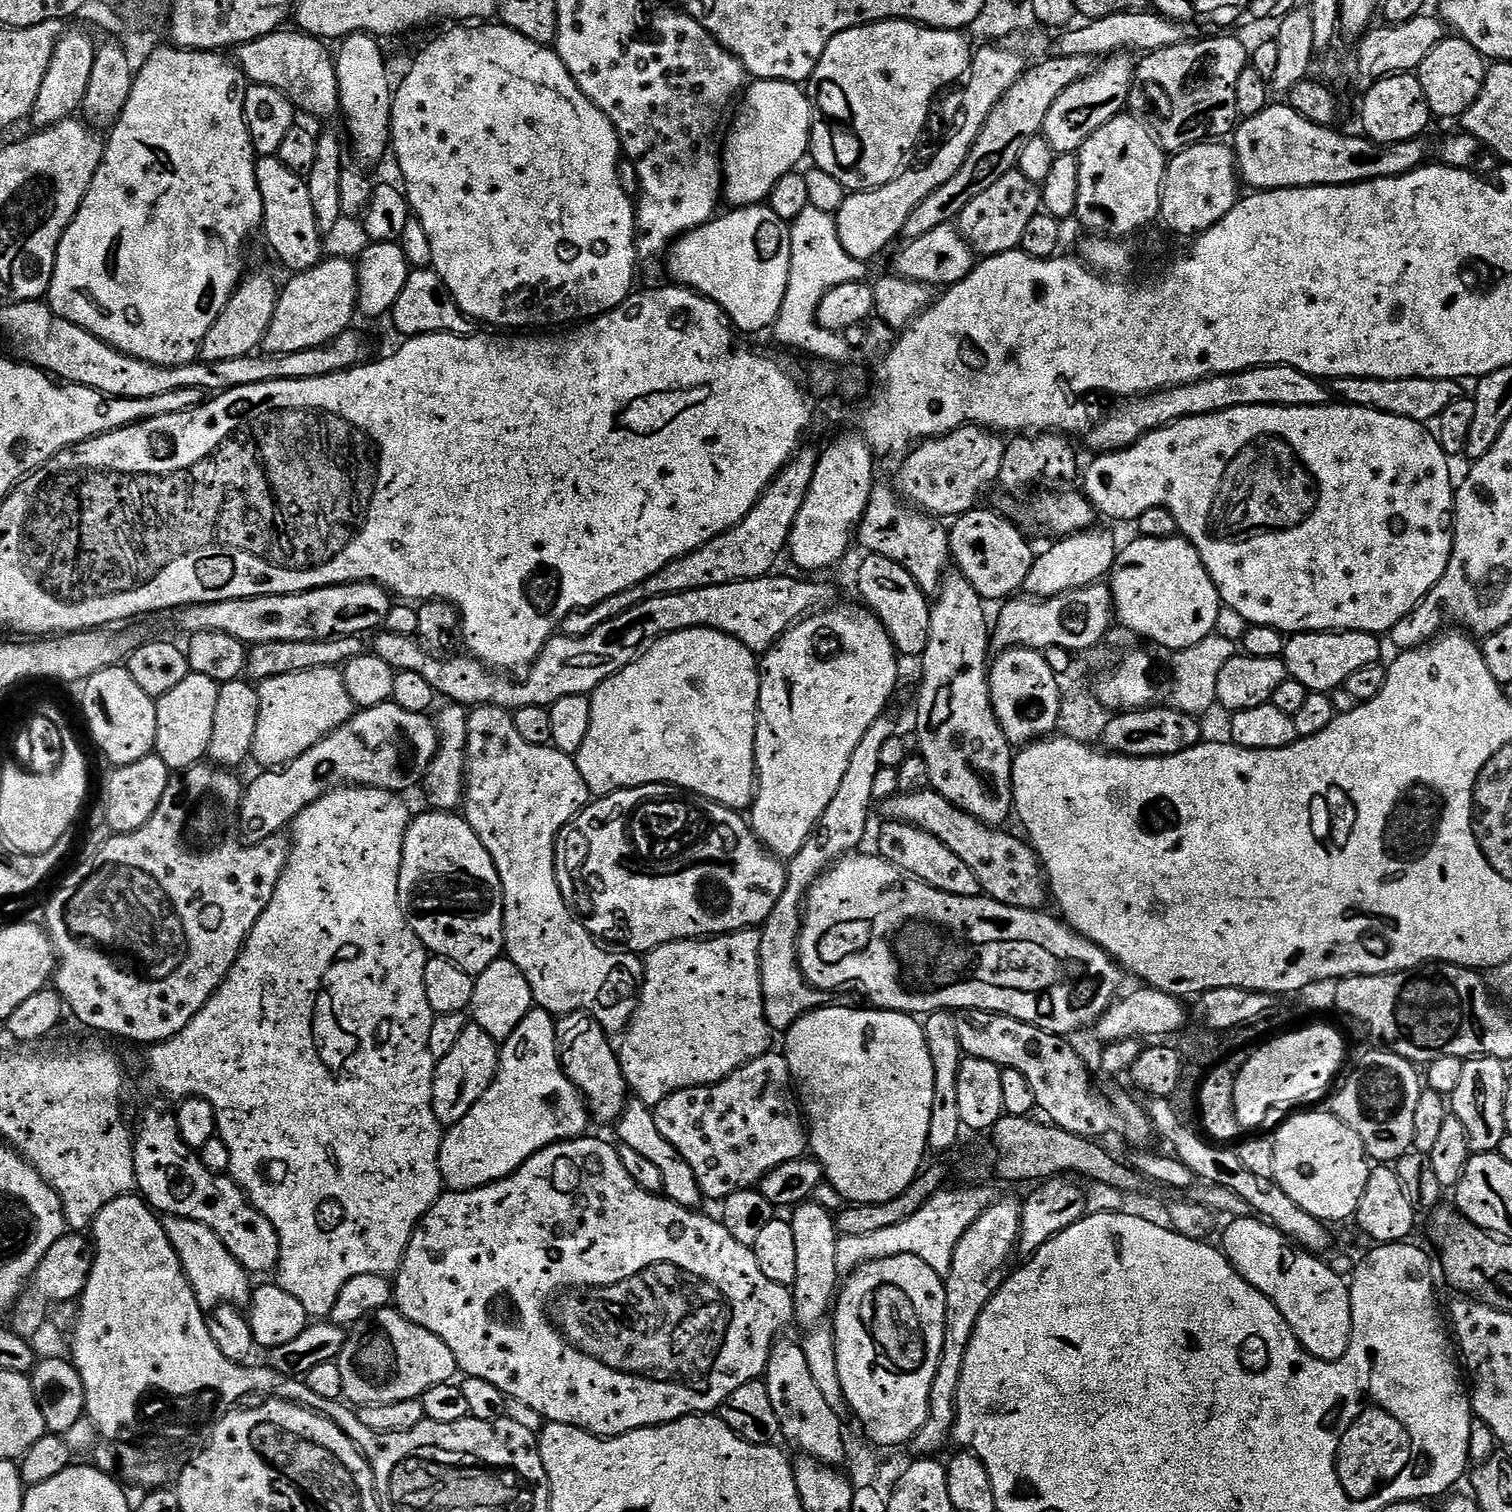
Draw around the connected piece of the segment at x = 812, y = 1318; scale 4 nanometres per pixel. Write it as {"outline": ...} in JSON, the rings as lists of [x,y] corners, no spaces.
{"outline":[[[805,1202],[803,1204],[795,1205],[794,1211],[796,1212],[793,1216],[790,1216],[790,1223],[792,1225],[792,1229],[794,1230],[794,1243],[797,1244],[798,1249],[798,1274],[794,1278],[794,1282],[791,1284],[792,1289],[792,1301],[794,1302],[794,1310],[796,1311],[794,1320],[795,1323],[798,1325],[801,1324],[801,1329],[807,1330],[810,1328],[819,1328],[821,1325],[825,1323],[824,1318],[827,1316],[829,1317],[830,1311],[833,1309],[834,1301],[838,1295],[838,1285],[841,1283],[842,1274],[838,1270],[838,1242],[840,1241],[840,1233],[836,1230],[836,1218],[835,1215],[830,1211],[827,1212],[826,1209],[823,1208],[820,1204],[812,1204],[816,1202]]]}

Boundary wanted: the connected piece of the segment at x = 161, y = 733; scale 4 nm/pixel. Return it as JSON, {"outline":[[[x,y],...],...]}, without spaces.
{"outline":[[[189,672],[174,690],[156,700],[158,714],[158,730],[156,731],[155,755],[166,762],[173,773],[180,774],[201,763],[208,755],[210,733],[214,730],[214,713],[218,703],[220,685],[214,678],[206,678],[206,674]]]}

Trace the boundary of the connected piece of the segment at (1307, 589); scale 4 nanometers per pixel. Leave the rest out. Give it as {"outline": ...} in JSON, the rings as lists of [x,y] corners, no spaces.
{"outline":[[[1329,402],[1318,406],[1306,406],[1305,408],[1284,408],[1273,404],[1238,406],[1237,408],[1222,410],[1214,414],[1187,416],[1185,420],[1175,420],[1172,424],[1166,425],[1165,428],[1159,428],[1150,434],[1146,434],[1137,444],[1131,444],[1129,448],[1122,448],[1119,452],[1106,452],[1097,455],[1095,459],[1096,461],[1085,472],[1083,469],[1082,480],[1084,476],[1084,485],[1082,485],[1082,491],[1097,513],[1101,517],[1109,516],[1112,520],[1135,522],[1142,514],[1146,514],[1146,510],[1154,510],[1155,508],[1170,510],[1170,514],[1174,514],[1174,522],[1179,535],[1183,536],[1185,540],[1189,540],[1194,546],[1194,550],[1198,550],[1198,558],[1202,558],[1202,566],[1206,566],[1206,574],[1210,574],[1210,578],[1218,590],[1221,605],[1230,610],[1236,610],[1245,619],[1248,626],[1272,627],[1283,634],[1295,634],[1298,632],[1370,632],[1373,634],[1388,634],[1391,633],[1392,628],[1398,622],[1402,622],[1402,618],[1410,615],[1424,601],[1426,594],[1430,594],[1430,590],[1434,590],[1438,578],[1442,578],[1442,574],[1446,574],[1446,566],[1450,562],[1450,554],[1452,553],[1452,517],[1454,515],[1454,480],[1452,484],[1452,468],[1448,465],[1451,464],[1450,458],[1436,441],[1435,431],[1429,430],[1425,425],[1414,422],[1410,418],[1398,418],[1394,414],[1386,414],[1369,408],[1359,408],[1353,404],[1343,402]]]}

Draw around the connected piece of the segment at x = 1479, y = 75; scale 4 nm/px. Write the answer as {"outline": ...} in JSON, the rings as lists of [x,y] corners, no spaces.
{"outline":[[[1446,38],[1426,54],[1426,58],[1420,63],[1418,69],[1422,94],[1426,94],[1428,109],[1431,110],[1433,117],[1456,116],[1463,117],[1470,106],[1478,98],[1478,94],[1484,85],[1486,75],[1486,57],[1470,42],[1459,38]]]}

